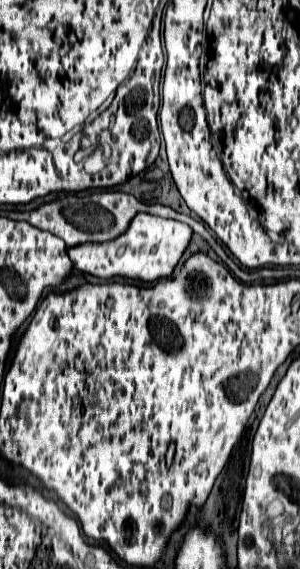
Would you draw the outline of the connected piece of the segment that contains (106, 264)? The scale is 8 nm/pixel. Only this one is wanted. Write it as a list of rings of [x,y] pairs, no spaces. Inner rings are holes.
[[[137,214],[129,230],[119,238],[103,244],[81,244],[69,248],[69,258],[73,260],[77,270],[97,276],[101,280],[119,276],[129,280],[155,282],[159,278],[169,278],[173,274],[173,268],[181,262],[181,256],[187,250],[191,236],[193,230],[183,222],[167,220],[151,214]]]

